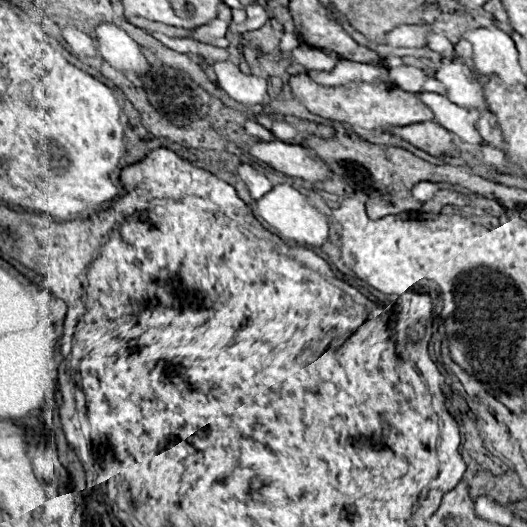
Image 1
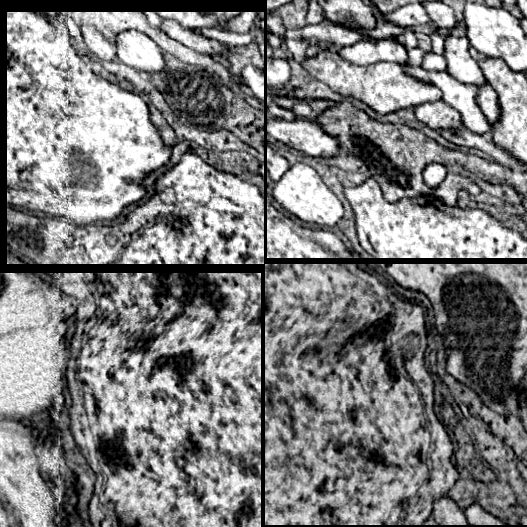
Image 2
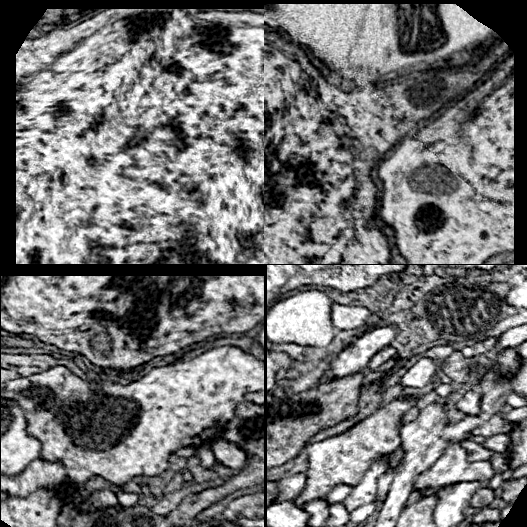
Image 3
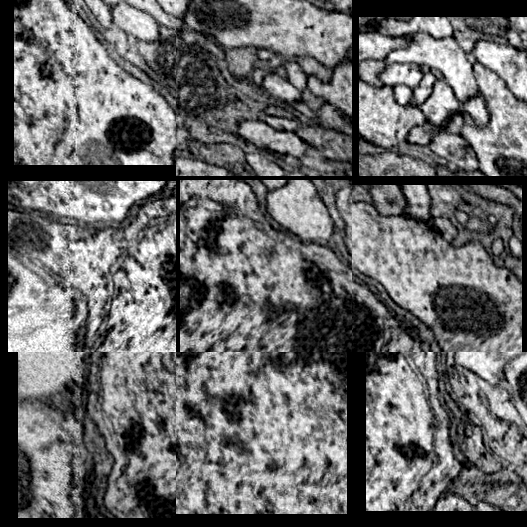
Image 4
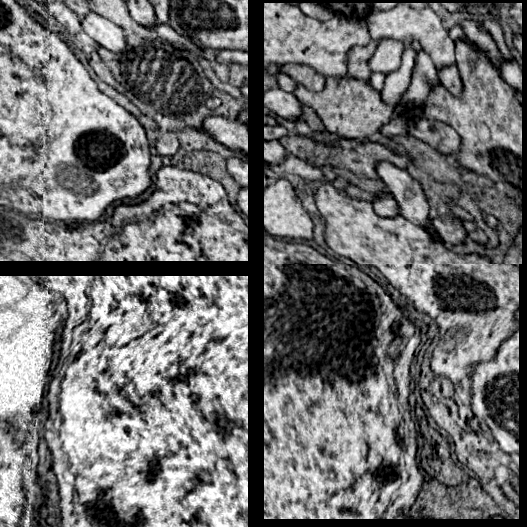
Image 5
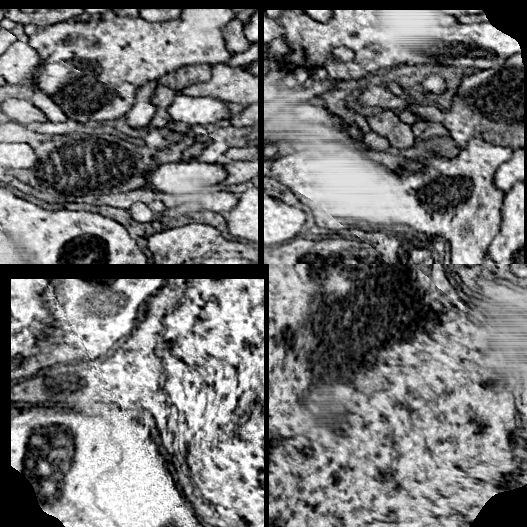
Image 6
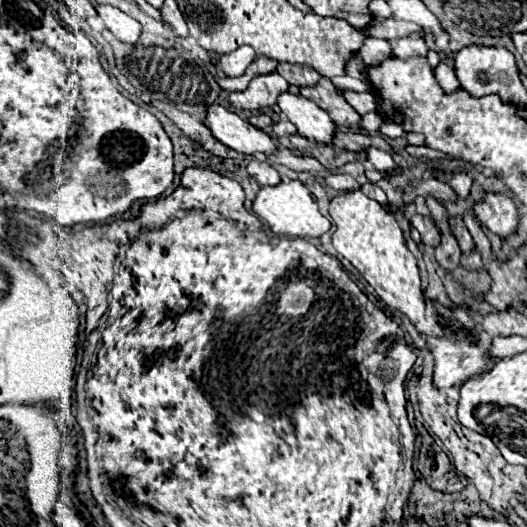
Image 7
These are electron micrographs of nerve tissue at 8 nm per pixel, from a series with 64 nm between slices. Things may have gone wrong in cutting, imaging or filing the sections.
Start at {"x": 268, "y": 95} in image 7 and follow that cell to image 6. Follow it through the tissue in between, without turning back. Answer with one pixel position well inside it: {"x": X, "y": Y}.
{"x": 164, "y": 95}

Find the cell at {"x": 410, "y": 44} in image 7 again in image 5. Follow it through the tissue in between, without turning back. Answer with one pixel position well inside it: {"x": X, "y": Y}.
{"x": 394, "y": 87}

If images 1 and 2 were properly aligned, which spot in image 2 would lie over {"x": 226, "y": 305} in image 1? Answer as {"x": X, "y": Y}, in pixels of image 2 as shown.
{"x": 239, "y": 297}

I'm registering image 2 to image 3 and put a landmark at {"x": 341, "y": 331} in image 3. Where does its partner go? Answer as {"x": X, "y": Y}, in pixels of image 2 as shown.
{"x": 287, "y": 161}

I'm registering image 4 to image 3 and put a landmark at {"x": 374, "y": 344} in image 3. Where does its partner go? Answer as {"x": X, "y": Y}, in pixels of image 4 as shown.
{"x": 274, "y": 134}

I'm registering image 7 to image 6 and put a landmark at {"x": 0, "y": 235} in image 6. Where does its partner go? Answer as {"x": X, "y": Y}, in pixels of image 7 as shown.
{"x": 68, "y": 85}

